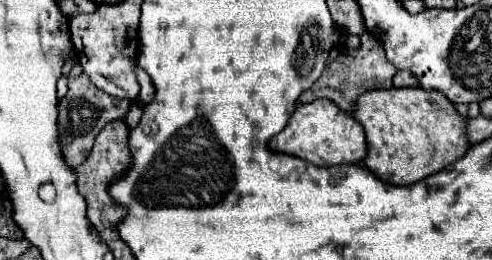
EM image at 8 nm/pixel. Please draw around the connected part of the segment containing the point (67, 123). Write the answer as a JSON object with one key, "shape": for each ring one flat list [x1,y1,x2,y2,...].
{"shape":[[74,66,72,72,68,74,68,94,58,102,58,132,60,132,60,146,62,146,64,162,70,164,72,168,82,164,86,160,86,154,90,152,90,146,94,144,94,138,100,132,100,128,110,120,126,118,128,104,130,104,128,100,112,98,106,92,98,90,90,82,88,74,84,74,82,68]]}

